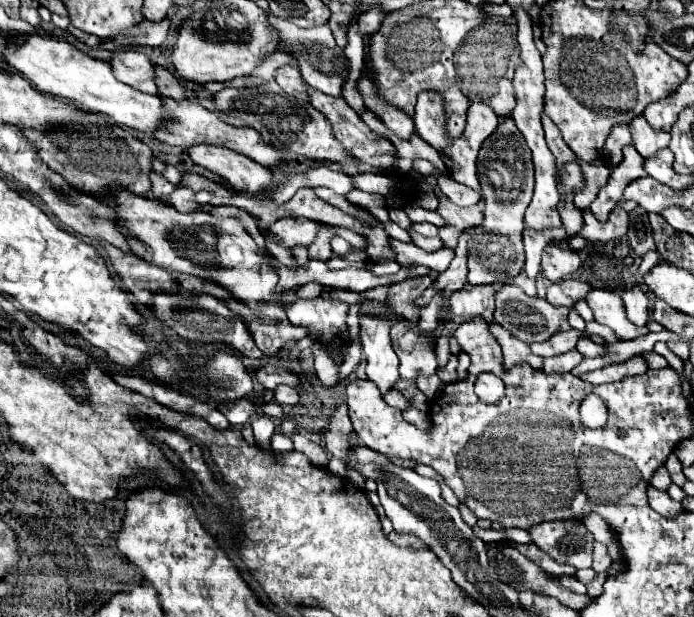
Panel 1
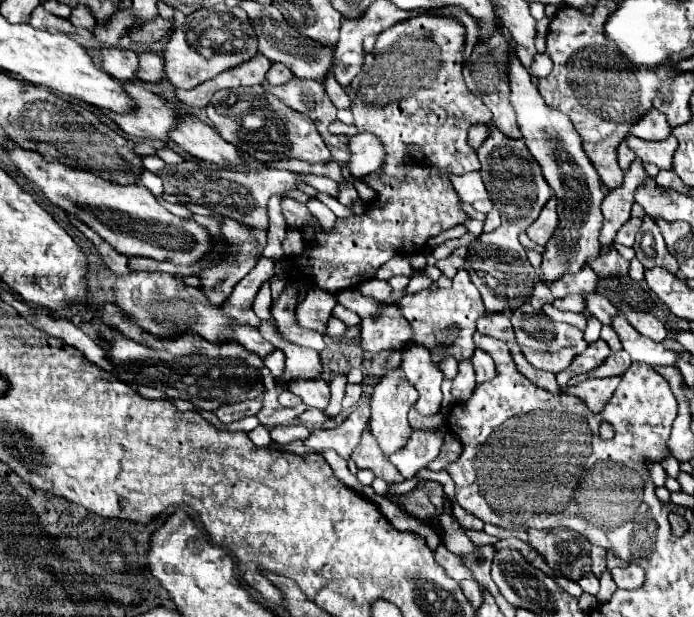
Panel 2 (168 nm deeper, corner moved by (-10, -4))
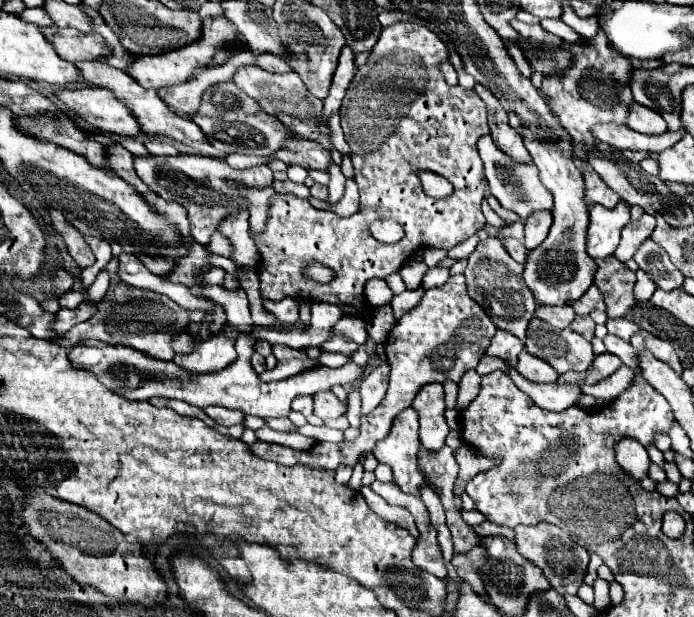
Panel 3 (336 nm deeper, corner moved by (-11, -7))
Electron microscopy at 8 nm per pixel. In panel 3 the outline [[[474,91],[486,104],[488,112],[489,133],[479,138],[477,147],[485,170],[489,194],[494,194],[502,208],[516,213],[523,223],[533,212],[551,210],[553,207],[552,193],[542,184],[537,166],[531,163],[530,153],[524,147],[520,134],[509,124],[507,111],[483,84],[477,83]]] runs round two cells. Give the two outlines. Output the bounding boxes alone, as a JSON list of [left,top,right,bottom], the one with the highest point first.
[[474,83,531,163],[477,133,553,223]]

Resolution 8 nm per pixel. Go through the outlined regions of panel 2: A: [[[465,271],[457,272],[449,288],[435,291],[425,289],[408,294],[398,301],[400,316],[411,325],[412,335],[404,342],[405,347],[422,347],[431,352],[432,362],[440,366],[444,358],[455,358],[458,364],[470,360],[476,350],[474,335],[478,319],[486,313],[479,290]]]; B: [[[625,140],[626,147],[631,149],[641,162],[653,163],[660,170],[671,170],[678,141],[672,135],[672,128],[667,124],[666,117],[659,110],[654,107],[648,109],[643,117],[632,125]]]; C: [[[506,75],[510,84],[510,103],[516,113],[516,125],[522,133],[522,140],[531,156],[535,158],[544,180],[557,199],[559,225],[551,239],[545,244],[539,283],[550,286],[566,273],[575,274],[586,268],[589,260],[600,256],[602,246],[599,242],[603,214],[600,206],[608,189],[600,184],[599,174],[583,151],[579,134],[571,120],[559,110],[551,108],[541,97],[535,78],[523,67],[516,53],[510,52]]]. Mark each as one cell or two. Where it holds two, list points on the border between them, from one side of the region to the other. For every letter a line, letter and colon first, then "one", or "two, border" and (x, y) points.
A: one
B: two, border (629, 134), (647, 140), (661, 140), (671, 135)
C: one

